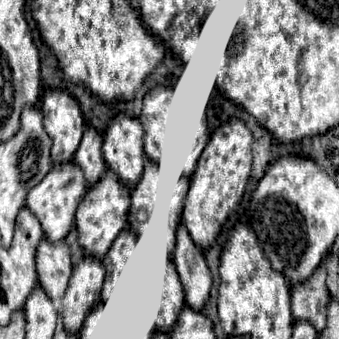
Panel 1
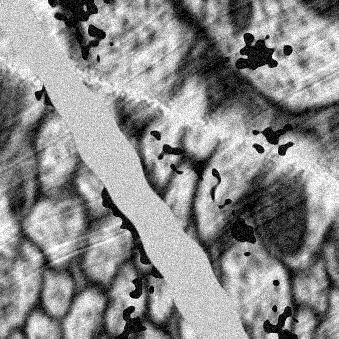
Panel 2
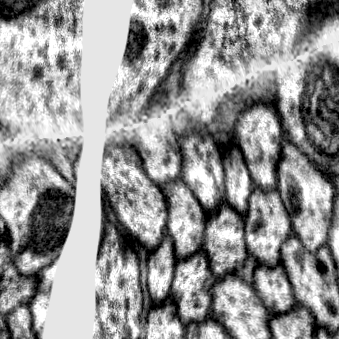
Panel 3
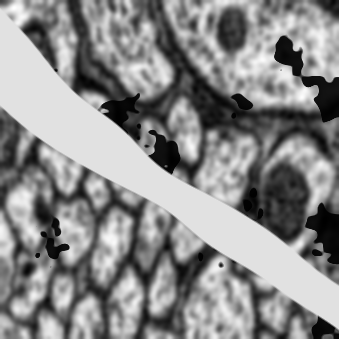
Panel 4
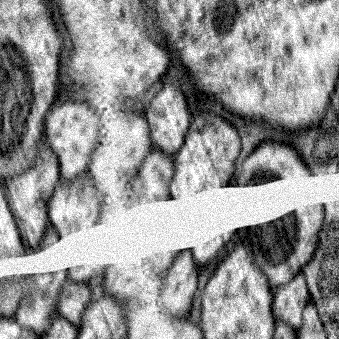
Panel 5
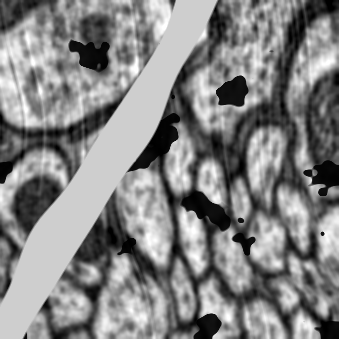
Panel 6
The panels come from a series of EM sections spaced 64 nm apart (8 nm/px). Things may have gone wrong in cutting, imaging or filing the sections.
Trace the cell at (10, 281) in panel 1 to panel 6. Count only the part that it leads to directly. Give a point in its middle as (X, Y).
(318, 296)

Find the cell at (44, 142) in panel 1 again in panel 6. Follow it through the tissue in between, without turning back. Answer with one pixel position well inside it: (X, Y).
(289, 205)

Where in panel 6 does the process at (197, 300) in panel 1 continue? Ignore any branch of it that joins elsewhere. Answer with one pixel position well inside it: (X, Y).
(181, 286)

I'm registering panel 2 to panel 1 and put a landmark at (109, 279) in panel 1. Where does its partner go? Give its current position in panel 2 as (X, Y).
(111, 306)

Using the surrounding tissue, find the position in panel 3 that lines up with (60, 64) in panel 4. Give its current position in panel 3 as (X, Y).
(292, 95)

